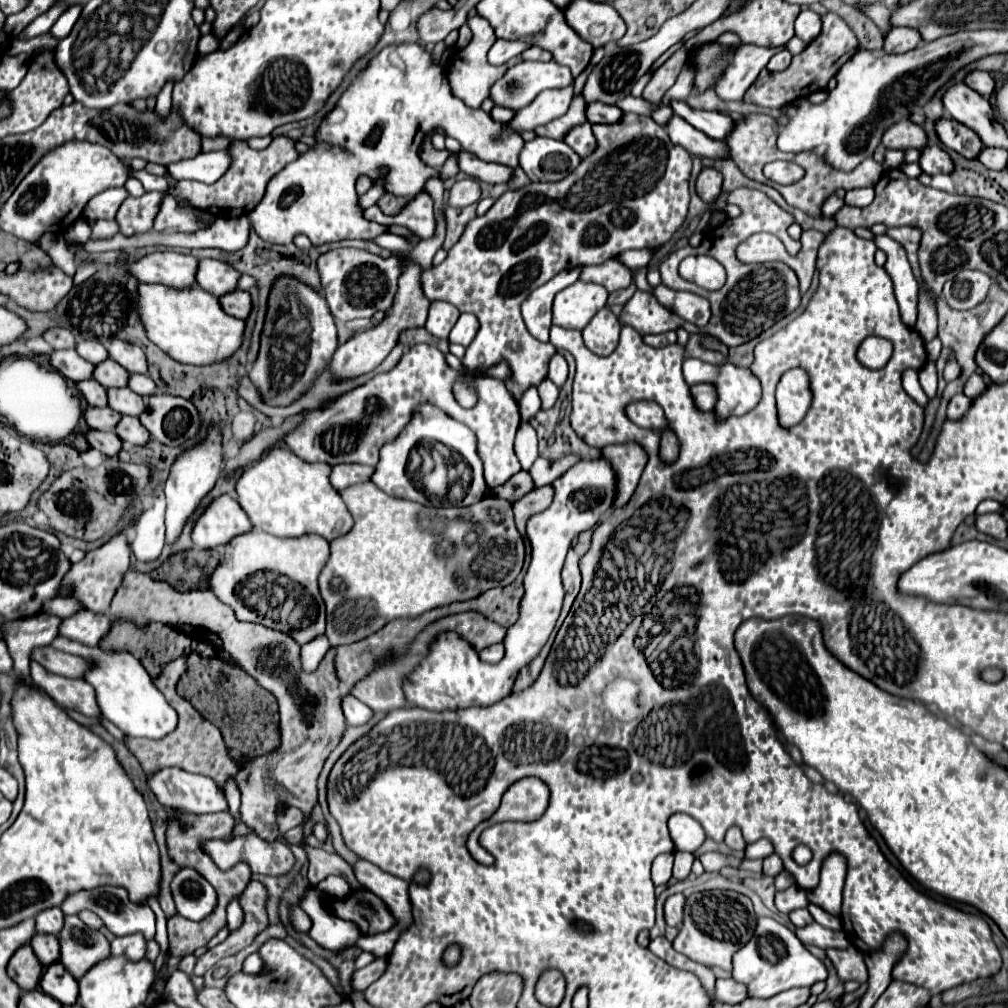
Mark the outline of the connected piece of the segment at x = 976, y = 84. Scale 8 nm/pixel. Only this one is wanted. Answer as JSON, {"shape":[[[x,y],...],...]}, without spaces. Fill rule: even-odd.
{"shape":[[[972,70],[964,76],[964,84],[970,86],[972,90],[976,90],[980,96],[988,98],[992,92],[994,92],[994,80],[988,72],[982,72],[982,70]]]}

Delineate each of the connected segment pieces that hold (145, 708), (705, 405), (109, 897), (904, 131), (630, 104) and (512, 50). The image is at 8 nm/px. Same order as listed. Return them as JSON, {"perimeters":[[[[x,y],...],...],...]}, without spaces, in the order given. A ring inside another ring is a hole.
{"perimeters":[[[[62,636],[54,638],[52,646],[56,650],[76,654],[76,656],[92,662],[92,666],[88,668],[88,674],[84,674],[84,680],[94,686],[100,712],[110,722],[114,722],[126,736],[158,740],[176,728],[176,722],[178,722],[176,712],[166,702],[166,698],[160,694],[160,690],[154,686],[154,682],[152,682],[150,674],[144,670],[144,666],[132,654],[82,646],[80,642],[72,642]]],[[[701,383],[690,387],[690,394],[692,394],[692,400],[696,402],[698,410],[712,410],[714,404],[716,404],[716,389],[712,384]]],[[[98,886],[92,890],[80,890],[80,892],[74,892],[72,896],[68,896],[60,908],[64,914],[78,914],[80,910],[92,910],[94,914],[98,914],[102,918],[104,926],[114,936],[126,936],[126,934],[142,932],[146,940],[152,940],[154,932],[156,932],[156,918],[154,918],[154,912],[150,910],[150,906],[138,906],[138,904],[130,902],[128,892],[124,888]]],[[[904,120],[904,122],[896,122],[896,126],[890,126],[884,132],[882,144],[886,148],[894,148],[894,150],[904,150],[904,148],[924,148],[928,144],[926,134],[922,130],[922,126]]],[[[624,98],[620,104],[616,104],[622,112],[638,112],[638,114],[648,114],[650,116],[650,106],[642,98]]],[[[496,40],[496,44],[488,52],[490,64],[504,64],[514,56],[520,56],[530,44],[526,42],[516,42],[516,40]]]]}

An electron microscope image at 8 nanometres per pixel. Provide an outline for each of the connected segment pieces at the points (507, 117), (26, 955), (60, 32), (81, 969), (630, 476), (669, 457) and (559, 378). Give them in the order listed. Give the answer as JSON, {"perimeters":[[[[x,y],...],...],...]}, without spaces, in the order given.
{"perimeters":[[[[494,106],[490,114],[496,122],[508,123],[515,116],[516,112],[508,108]]],[[[30,944],[20,946],[20,950],[14,952],[14,956],[8,962],[8,976],[22,988],[22,990],[34,990],[40,982],[42,964],[34,956]]],[[[70,6],[70,8],[56,20],[56,24],[52,26],[52,30],[50,30],[52,36],[56,36],[58,40],[62,40],[64,36],[68,36],[70,30],[72,30],[72,26],[76,24],[80,12],[82,12],[82,6]]],[[[78,916],[64,918],[64,928],[58,934],[58,942],[60,962],[74,978],[80,978],[86,970],[110,954],[110,942],[104,934],[88,928]]],[[[624,442],[624,444],[610,444],[602,450],[602,456],[608,458],[616,470],[618,476],[618,494],[614,508],[624,506],[630,496],[634,494],[638,480],[642,476],[642,470],[648,462],[646,450],[636,442]]],[[[664,430],[662,442],[660,442],[660,456],[662,456],[662,460],[674,462],[676,454],[678,454],[678,440],[676,440],[674,434],[670,434],[668,430]]],[[[554,354],[550,358],[550,368],[548,368],[548,378],[560,388],[564,384],[564,380],[568,378],[568,364],[564,360],[562,354]]]]}

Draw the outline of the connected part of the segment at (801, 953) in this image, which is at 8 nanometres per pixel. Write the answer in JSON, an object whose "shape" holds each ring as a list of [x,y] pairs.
{"shape":[[[758,918],[754,940],[734,954],[734,980],[748,988],[750,998],[772,998],[790,988],[810,988],[828,978],[828,968],[822,960],[812,956],[792,930],[774,918]]]}

